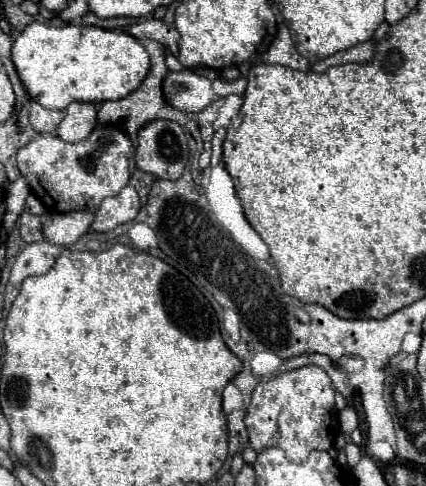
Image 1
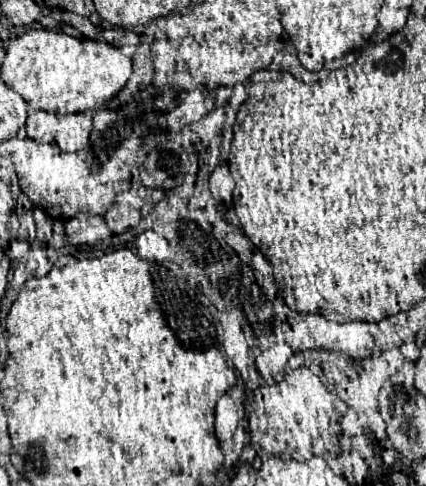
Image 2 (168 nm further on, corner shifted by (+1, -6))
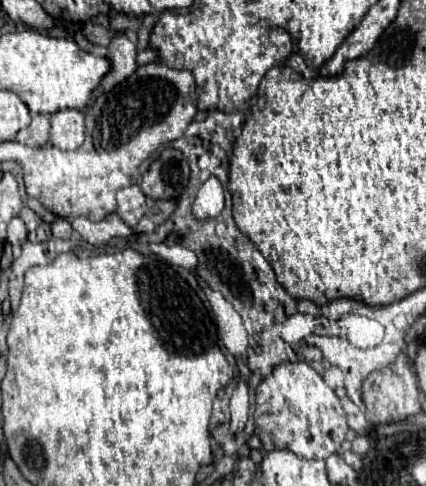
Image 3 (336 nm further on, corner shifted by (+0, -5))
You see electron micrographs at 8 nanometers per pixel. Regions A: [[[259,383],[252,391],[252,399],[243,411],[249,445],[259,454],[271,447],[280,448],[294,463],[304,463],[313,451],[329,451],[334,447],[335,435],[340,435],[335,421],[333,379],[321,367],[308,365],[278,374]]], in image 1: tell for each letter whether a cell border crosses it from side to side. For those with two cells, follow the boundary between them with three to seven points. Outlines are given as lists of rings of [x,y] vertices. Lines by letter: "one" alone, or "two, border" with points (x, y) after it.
A: one

